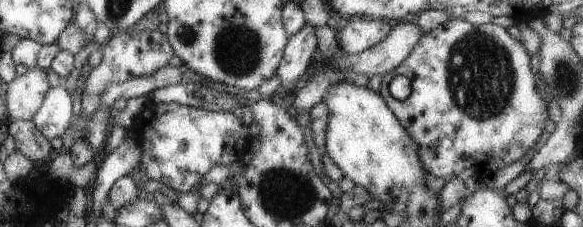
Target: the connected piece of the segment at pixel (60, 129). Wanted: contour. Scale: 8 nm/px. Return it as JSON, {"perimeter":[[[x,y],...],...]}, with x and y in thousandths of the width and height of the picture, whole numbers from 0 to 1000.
{"perimeter":[[[89,379],[77,419],[74,458],[55,533],[81,617],[108,604],[111,573],[122,555],[122,449],[122,414],[106,379]]]}

